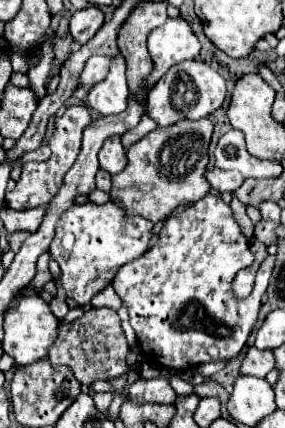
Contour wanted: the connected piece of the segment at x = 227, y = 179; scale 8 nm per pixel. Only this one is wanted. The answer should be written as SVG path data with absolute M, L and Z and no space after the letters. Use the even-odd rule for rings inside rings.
M211 168L211 170L205 172L205 178L219 192L235 192L243 184L243 176L239 172L235 172L235 170Z

